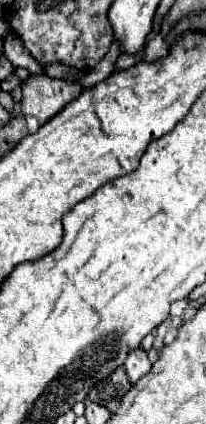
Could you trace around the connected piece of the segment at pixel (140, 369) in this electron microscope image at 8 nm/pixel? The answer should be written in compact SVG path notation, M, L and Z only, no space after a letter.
M138 348L138 350L132 350L132 352L128 354L128 358L126 358L126 362L124 362L124 368L126 368L128 380L130 380L132 384L136 384L144 374L150 372L152 364L150 364L146 352L144 352L142 348Z

